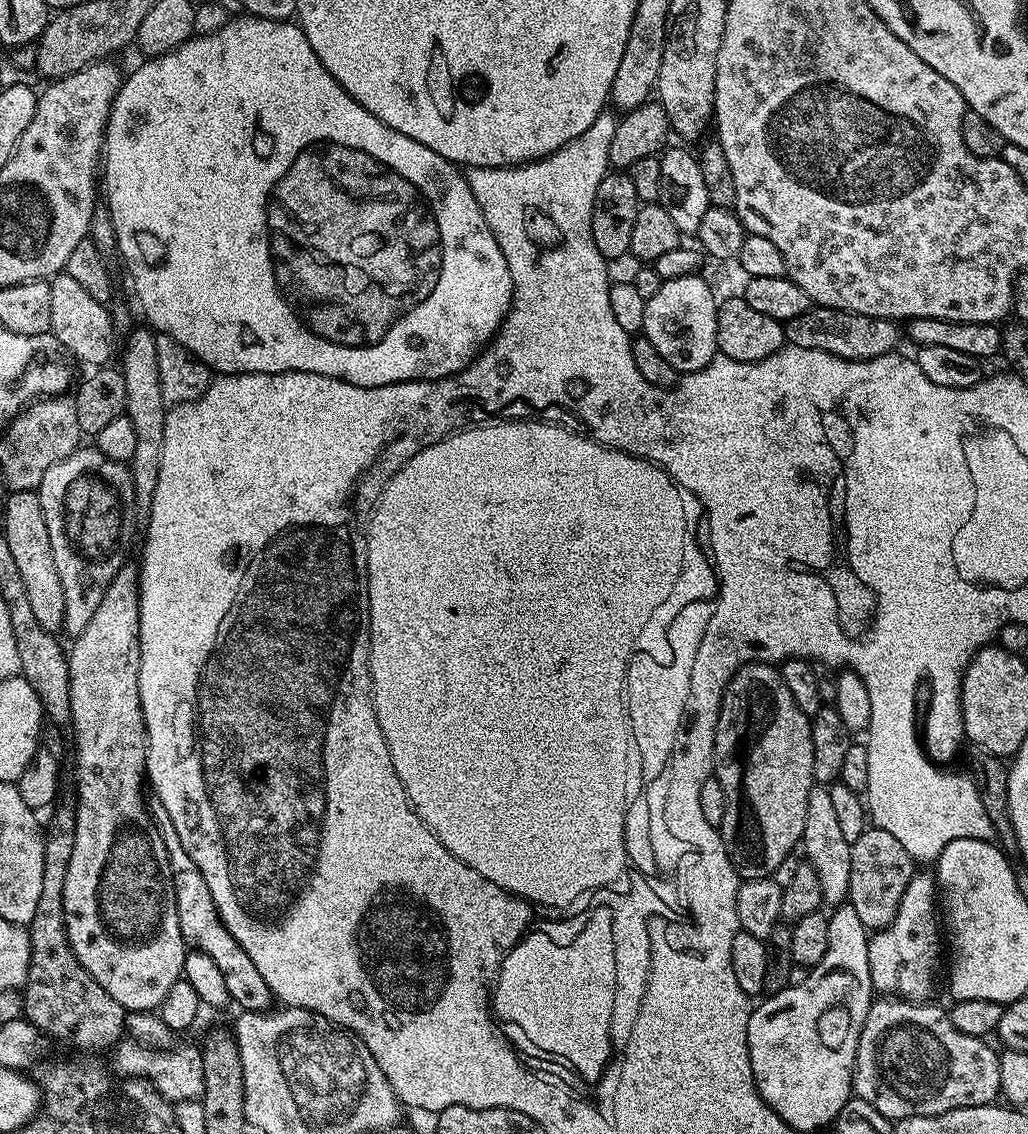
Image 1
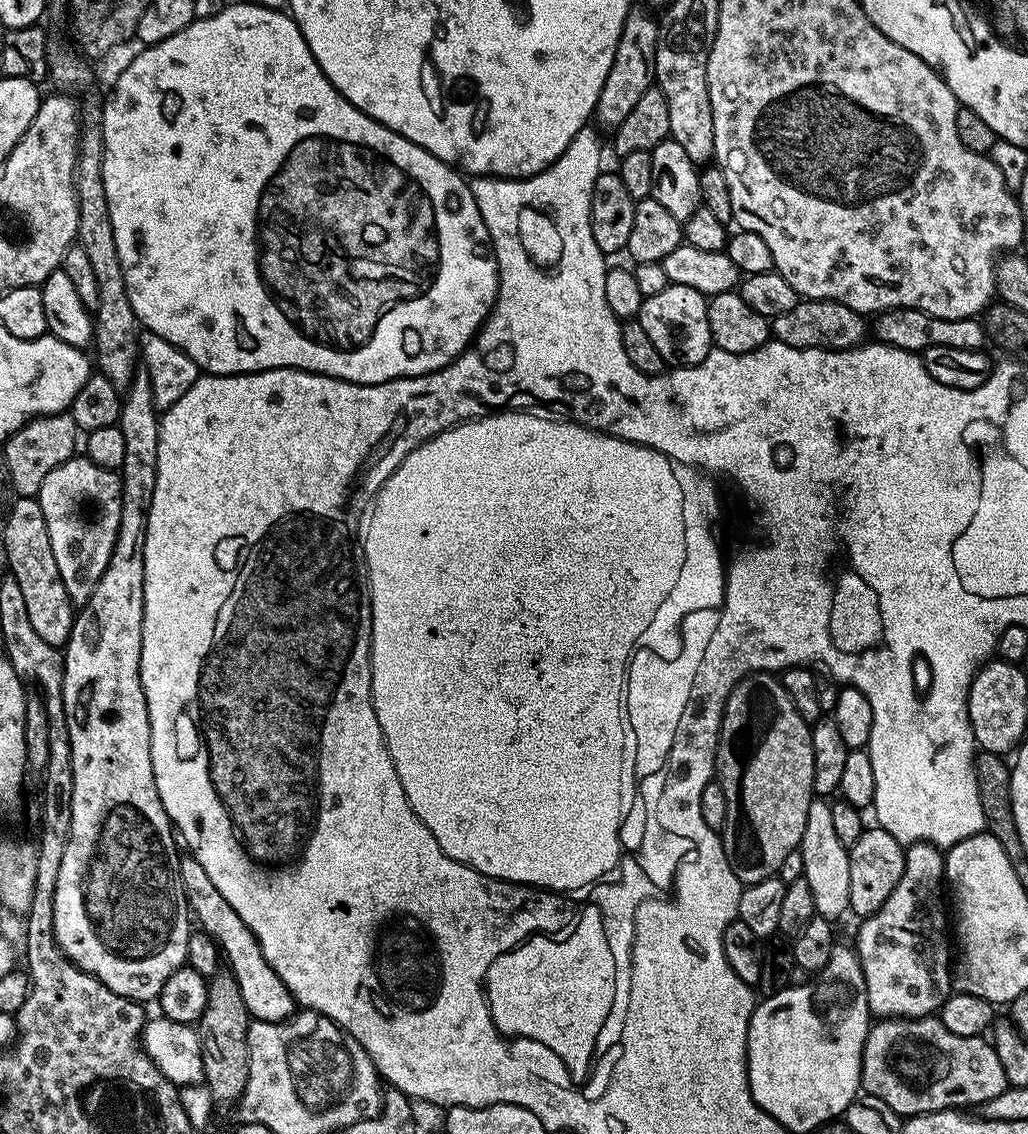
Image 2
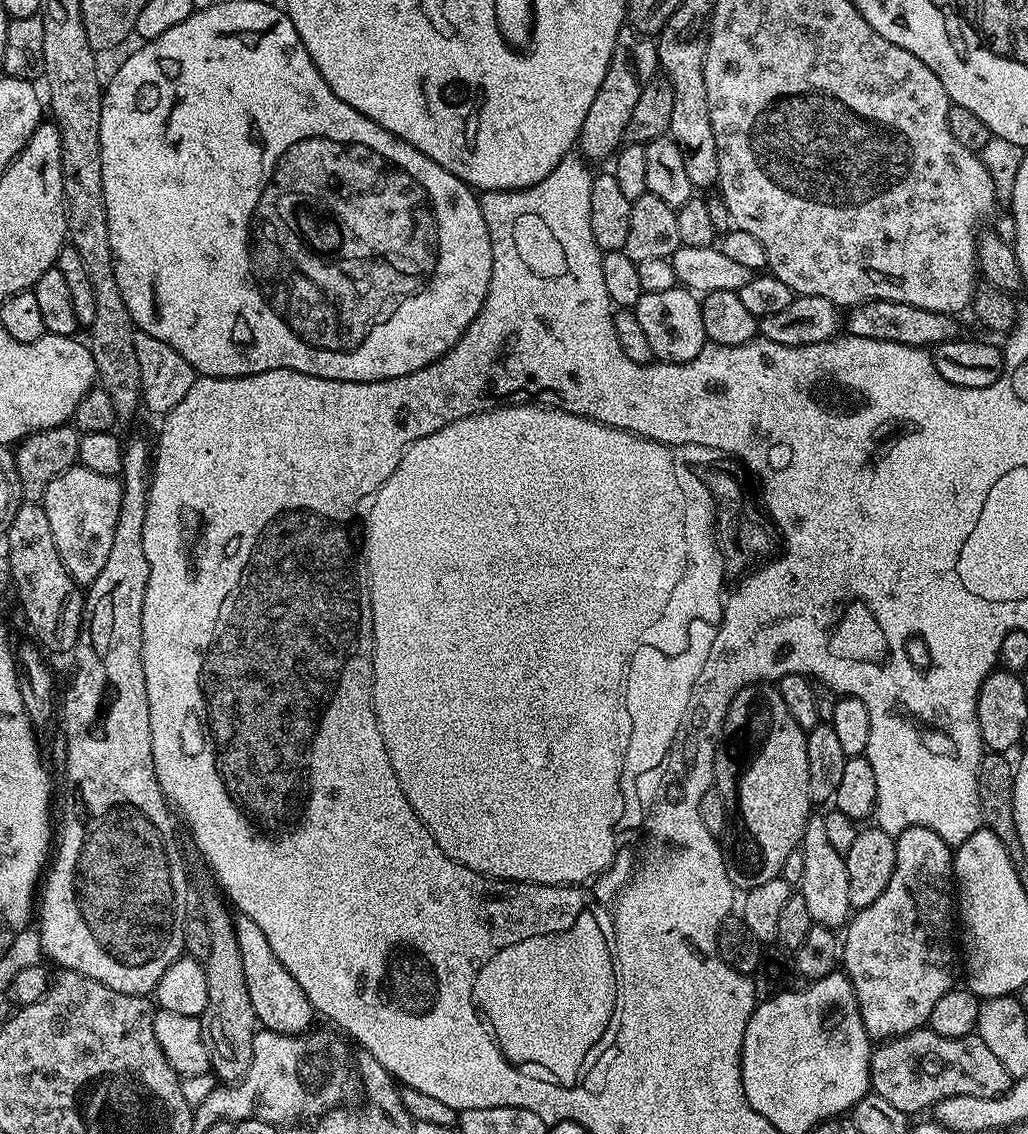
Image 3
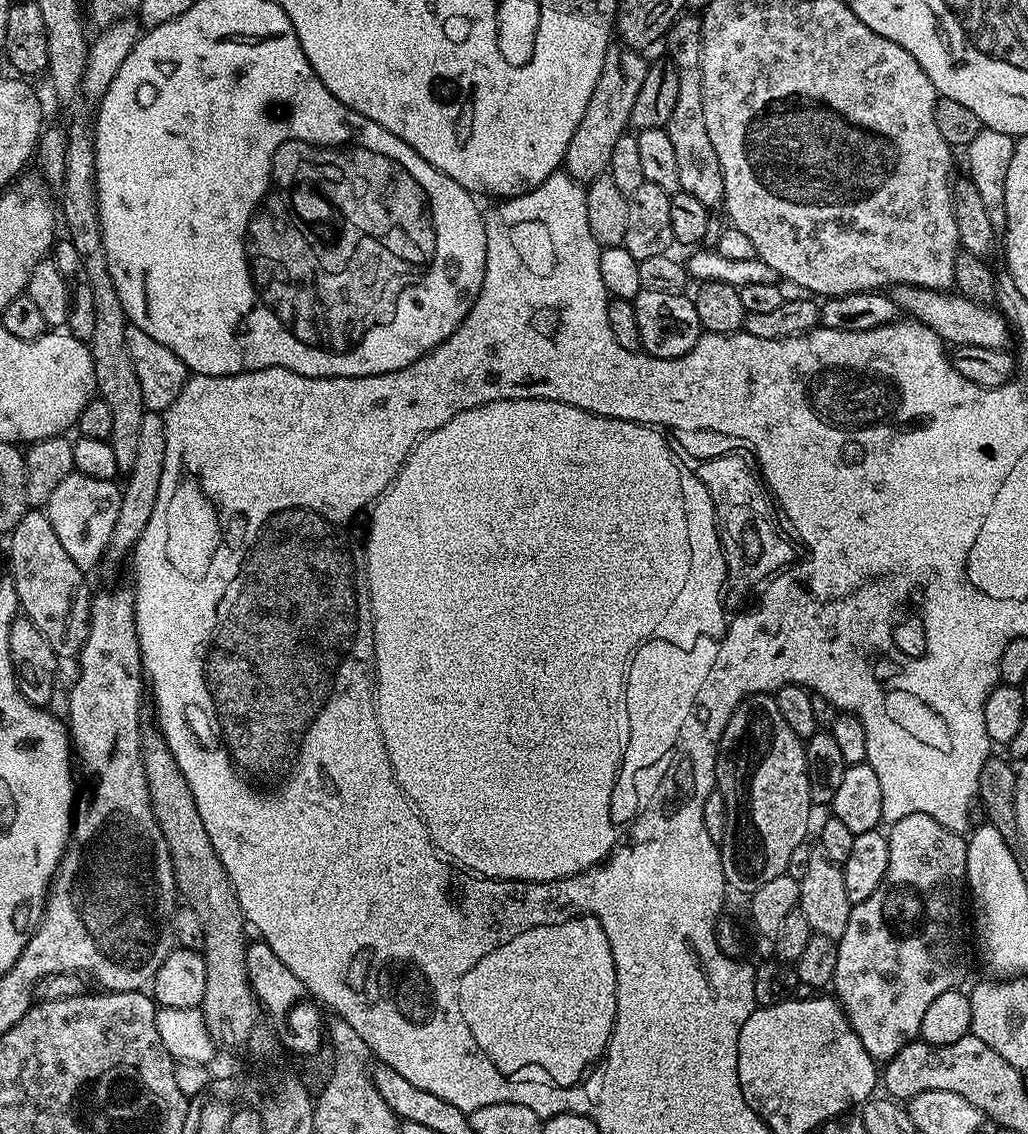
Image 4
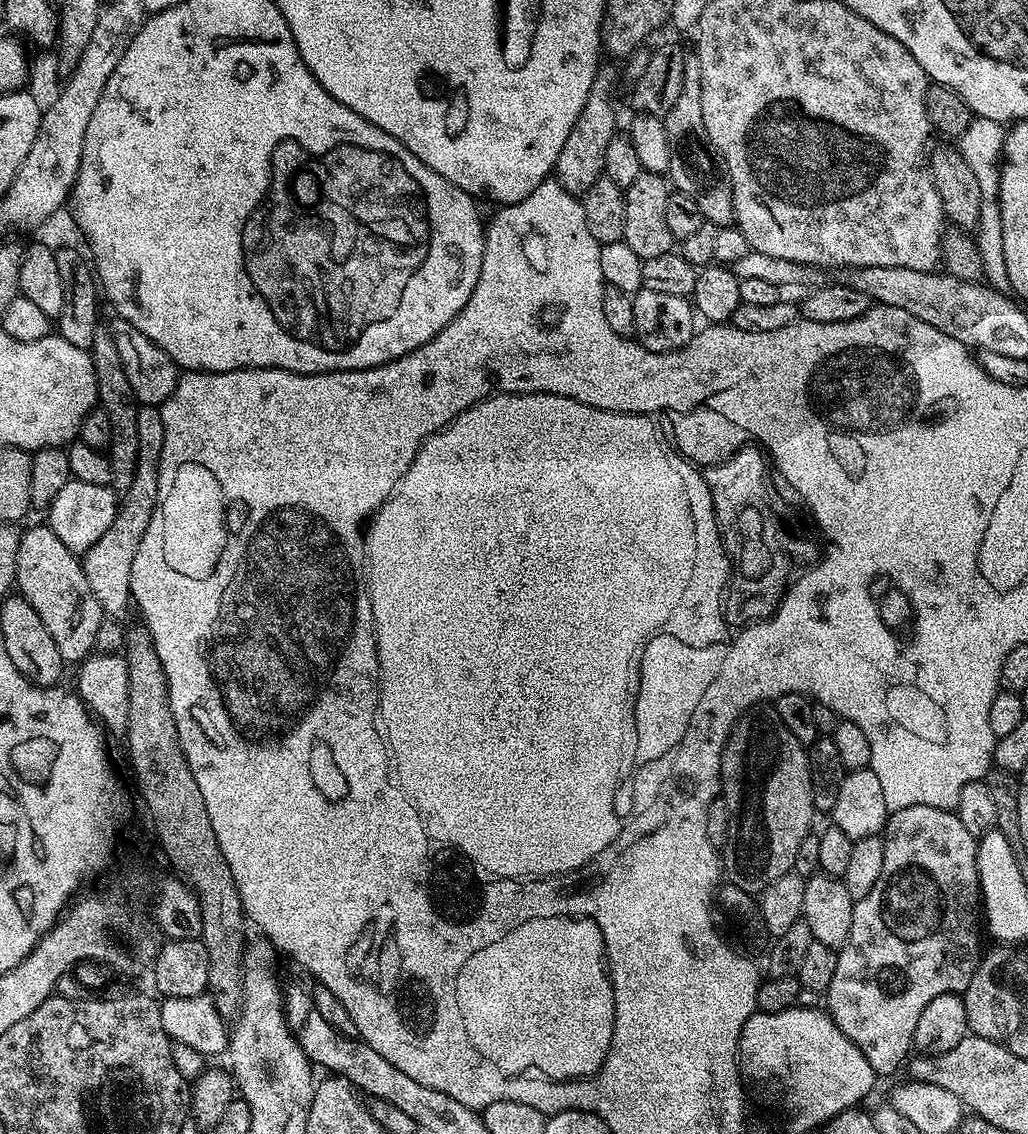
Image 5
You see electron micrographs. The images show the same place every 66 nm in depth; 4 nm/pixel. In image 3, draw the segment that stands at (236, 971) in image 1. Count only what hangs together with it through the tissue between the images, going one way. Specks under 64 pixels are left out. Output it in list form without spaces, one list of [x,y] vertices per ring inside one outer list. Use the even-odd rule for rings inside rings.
[[[237,915],[236,937],[238,950],[242,952],[242,970],[246,972],[246,990],[250,992],[250,1006],[254,1006],[256,1023],[261,1029],[287,1036],[303,1035],[313,1027],[314,1009],[310,998],[298,982],[294,982],[294,974],[278,962],[274,950],[270,950],[270,942],[266,942],[266,934],[250,922],[250,918]]]

